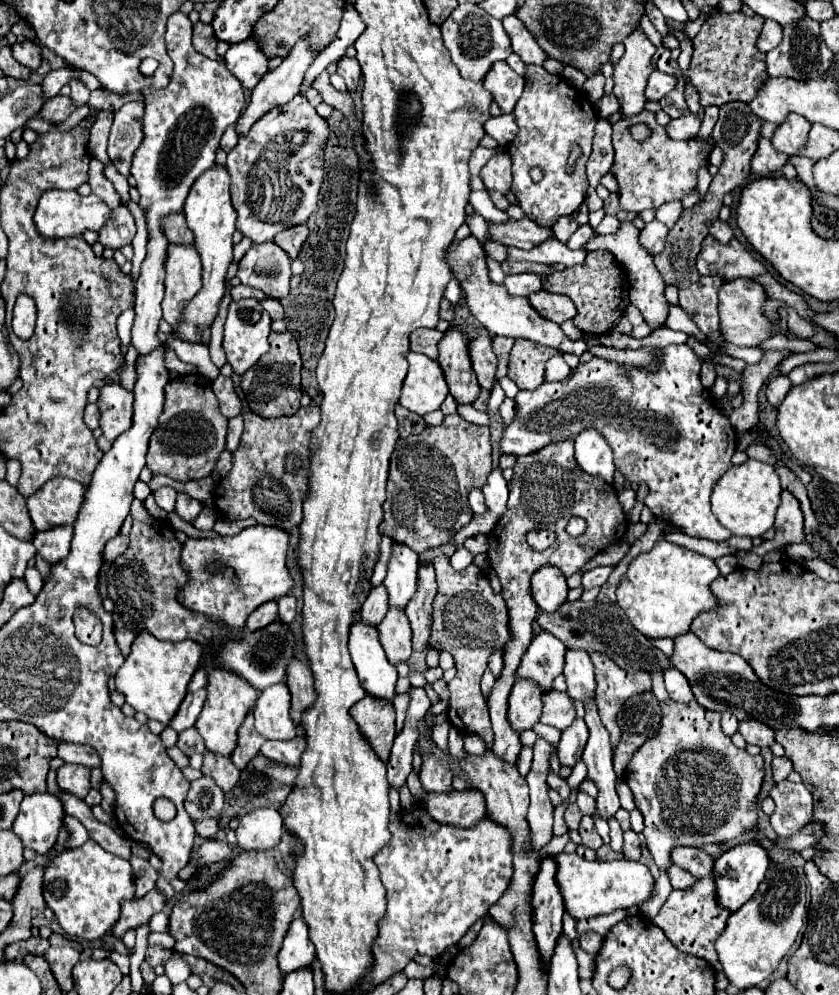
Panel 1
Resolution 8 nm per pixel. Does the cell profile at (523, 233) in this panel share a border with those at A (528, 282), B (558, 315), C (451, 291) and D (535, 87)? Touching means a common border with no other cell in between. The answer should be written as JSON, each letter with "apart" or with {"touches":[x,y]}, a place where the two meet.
{"A":"apart","B":"apart","C":"apart","D":{"touches":[537,223]}}

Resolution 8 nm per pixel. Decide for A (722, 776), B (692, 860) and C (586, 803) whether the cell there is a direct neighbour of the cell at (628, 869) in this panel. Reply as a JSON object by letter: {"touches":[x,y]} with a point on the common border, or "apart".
{"A":{"touches":[650,894]},"B":"apart","C":"apart"}

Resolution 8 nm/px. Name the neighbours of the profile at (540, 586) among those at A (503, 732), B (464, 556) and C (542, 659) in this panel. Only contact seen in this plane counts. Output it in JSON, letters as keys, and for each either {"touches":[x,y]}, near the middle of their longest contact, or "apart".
{"A":{"touches":[533,575]},"B":"apart","C":"apart"}

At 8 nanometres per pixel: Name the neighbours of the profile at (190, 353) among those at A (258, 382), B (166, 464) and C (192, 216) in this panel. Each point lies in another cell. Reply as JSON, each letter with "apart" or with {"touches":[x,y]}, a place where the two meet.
{"A":"apart","B":{"touches":[204,375]},"C":{"touches":[186,341]}}

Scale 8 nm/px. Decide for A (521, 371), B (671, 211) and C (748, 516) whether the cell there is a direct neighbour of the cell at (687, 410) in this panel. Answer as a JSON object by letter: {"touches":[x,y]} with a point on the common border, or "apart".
{"A":{"touches":[533,389]},"B":"apart","C":{"touches":[711,503]}}

